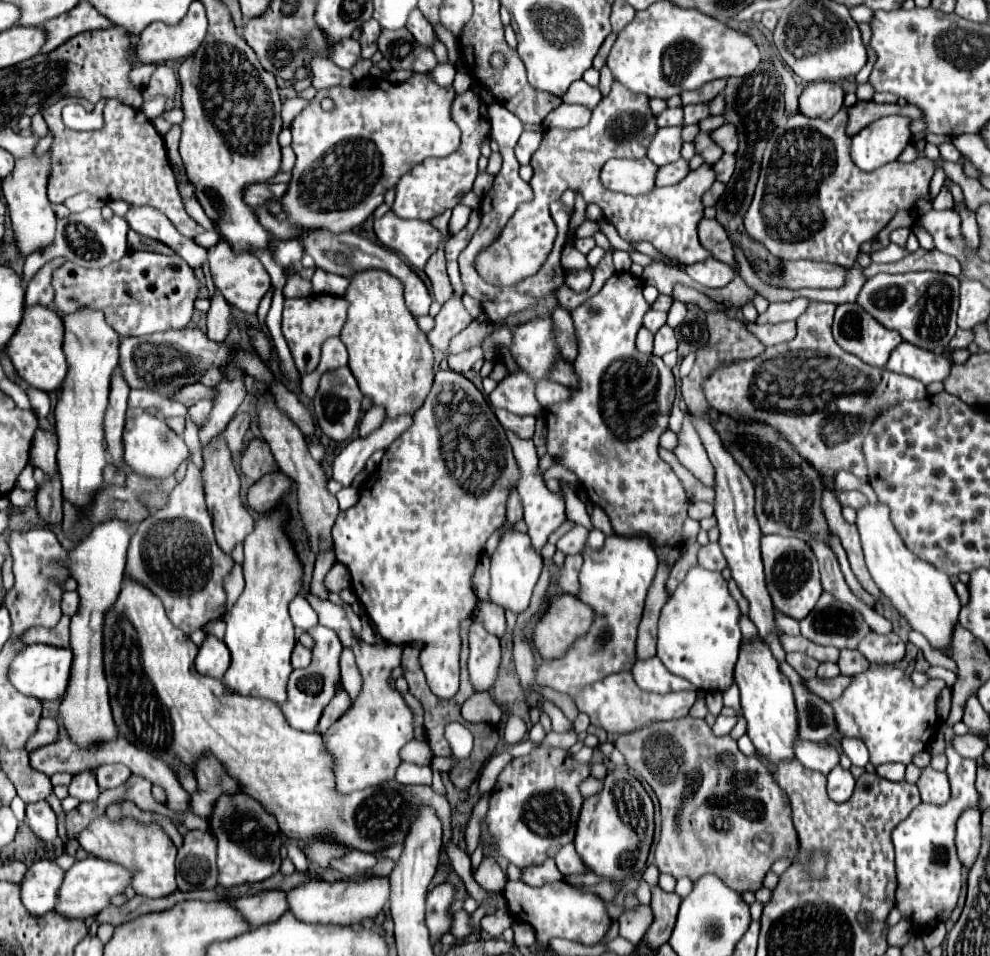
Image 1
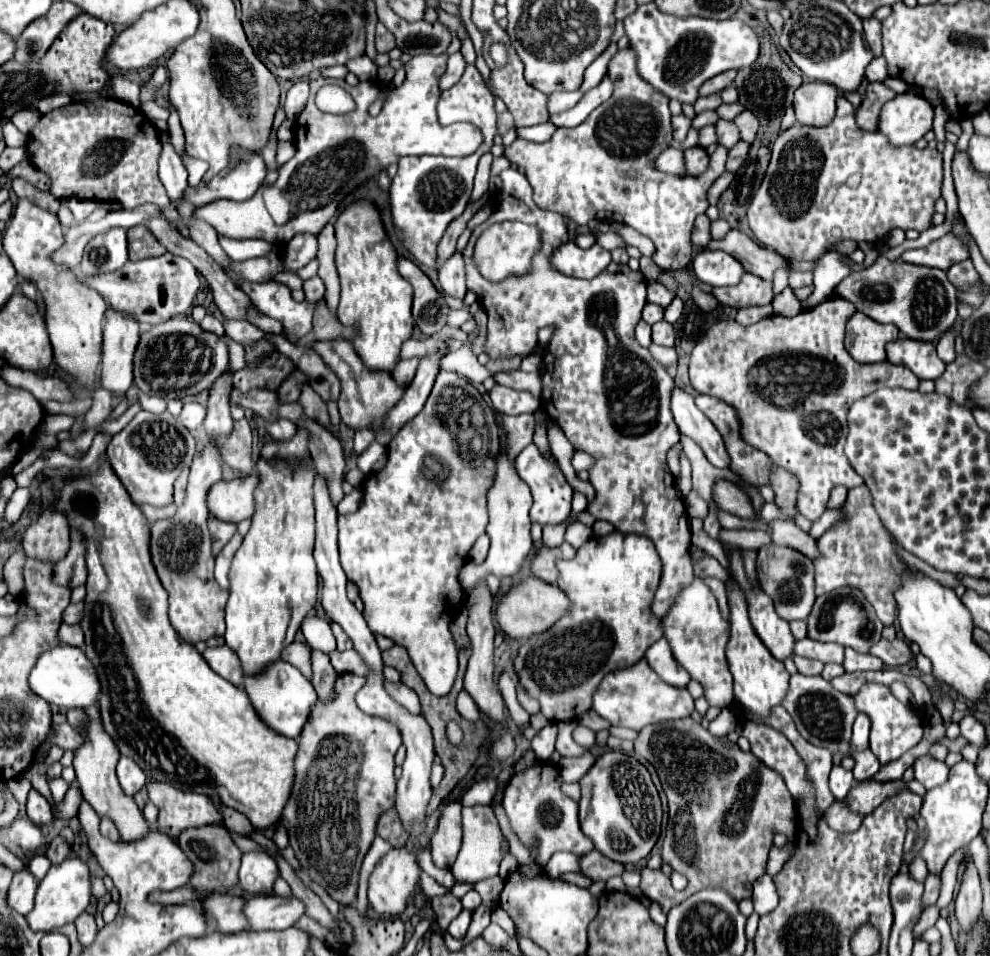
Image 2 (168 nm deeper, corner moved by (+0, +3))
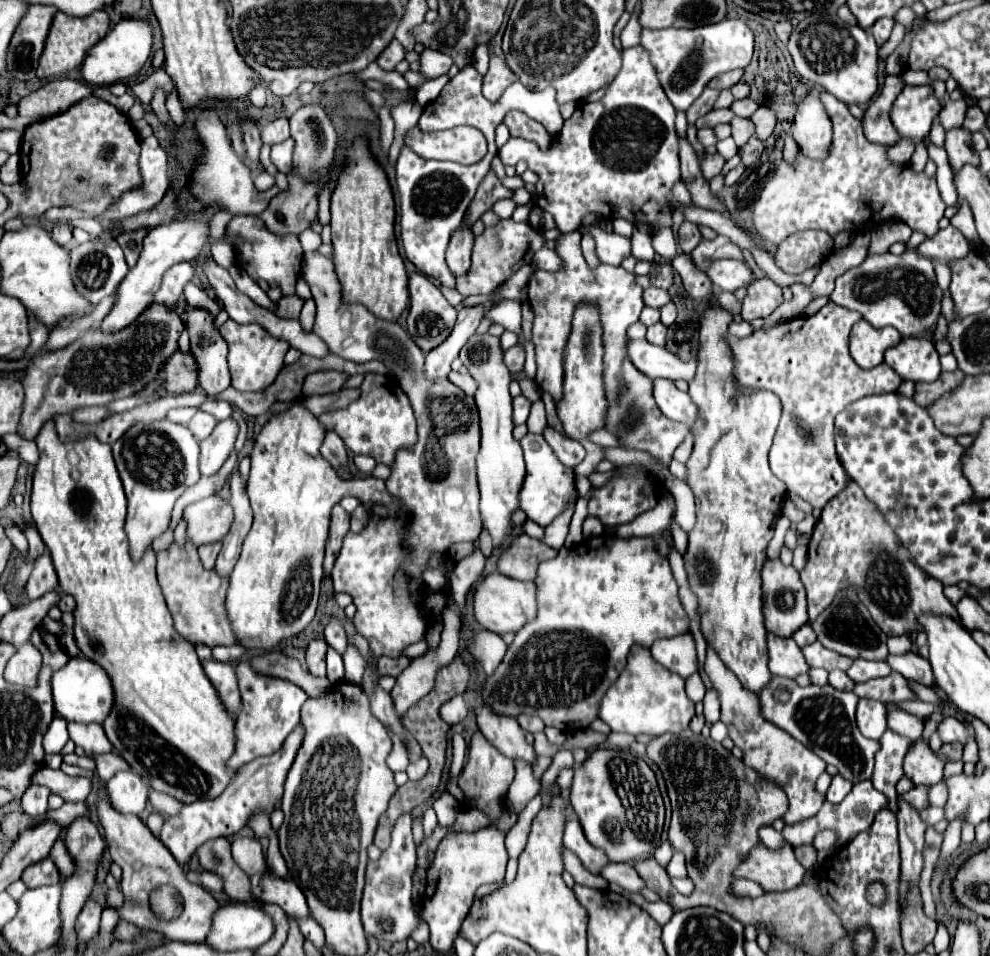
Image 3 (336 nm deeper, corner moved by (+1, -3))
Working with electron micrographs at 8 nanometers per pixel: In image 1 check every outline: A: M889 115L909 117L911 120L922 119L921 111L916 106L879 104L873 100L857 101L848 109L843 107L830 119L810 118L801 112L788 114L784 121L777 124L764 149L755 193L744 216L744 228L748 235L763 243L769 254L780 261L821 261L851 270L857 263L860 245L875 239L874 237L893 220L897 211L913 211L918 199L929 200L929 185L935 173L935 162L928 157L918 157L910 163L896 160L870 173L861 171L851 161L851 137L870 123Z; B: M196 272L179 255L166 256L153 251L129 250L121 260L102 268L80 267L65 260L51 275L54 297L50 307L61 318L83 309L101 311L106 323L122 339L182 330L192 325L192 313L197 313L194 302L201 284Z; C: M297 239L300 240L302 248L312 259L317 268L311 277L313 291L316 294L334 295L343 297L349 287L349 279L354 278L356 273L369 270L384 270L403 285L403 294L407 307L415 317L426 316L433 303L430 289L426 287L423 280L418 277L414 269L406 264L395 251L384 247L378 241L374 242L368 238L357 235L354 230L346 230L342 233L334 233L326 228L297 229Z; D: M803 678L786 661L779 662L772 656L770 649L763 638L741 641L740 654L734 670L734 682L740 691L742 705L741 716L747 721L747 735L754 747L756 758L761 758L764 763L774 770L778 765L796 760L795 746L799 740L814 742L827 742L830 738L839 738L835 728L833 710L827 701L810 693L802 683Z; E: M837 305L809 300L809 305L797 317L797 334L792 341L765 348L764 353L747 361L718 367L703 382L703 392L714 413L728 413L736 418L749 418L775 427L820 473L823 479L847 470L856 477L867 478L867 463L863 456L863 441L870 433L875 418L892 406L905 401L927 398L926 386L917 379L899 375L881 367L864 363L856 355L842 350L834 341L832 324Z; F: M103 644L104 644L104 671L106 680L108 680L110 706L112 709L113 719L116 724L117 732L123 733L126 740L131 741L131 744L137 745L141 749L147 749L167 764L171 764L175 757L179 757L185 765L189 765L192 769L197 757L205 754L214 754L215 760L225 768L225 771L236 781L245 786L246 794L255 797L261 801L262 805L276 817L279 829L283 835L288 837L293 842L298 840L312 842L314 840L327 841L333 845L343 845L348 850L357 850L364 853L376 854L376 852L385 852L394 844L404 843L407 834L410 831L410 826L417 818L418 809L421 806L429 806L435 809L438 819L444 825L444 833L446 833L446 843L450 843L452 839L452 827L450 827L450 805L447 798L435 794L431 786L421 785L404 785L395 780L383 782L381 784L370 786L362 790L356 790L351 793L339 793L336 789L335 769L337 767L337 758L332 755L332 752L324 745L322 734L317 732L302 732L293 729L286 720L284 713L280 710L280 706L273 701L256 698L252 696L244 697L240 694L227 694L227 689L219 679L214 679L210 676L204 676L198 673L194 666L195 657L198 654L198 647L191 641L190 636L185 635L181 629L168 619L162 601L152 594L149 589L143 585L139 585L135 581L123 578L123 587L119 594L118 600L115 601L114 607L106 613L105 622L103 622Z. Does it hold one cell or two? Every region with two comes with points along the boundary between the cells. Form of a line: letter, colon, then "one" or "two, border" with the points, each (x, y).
A: two, border (847, 109), (844, 131), (850, 138)
B: one
C: two, border (317, 268), (342, 274), (348, 280)
D: two, border (779, 662), (778, 666), (781, 672), (791, 684), (797, 711), (798, 733), (801, 739)
E: one
F: one

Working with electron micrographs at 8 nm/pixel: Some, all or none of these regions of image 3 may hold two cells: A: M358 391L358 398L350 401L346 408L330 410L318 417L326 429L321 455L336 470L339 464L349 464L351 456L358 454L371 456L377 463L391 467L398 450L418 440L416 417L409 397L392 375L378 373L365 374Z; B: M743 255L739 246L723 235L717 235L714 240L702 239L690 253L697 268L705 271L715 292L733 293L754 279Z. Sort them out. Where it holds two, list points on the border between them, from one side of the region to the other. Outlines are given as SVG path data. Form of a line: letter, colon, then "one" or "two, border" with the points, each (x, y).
A: two, border (326, 431), (332, 430), (342, 440), (345, 448), (351, 455)
B: two, border (745, 262), (739, 259), (719, 258), (715, 259), (705, 271)

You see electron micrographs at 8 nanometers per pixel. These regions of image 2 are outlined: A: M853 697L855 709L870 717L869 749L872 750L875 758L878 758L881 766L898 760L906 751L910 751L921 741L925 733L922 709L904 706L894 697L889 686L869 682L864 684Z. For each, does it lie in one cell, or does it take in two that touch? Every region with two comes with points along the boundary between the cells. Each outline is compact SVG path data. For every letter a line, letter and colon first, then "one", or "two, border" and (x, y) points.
A: one

